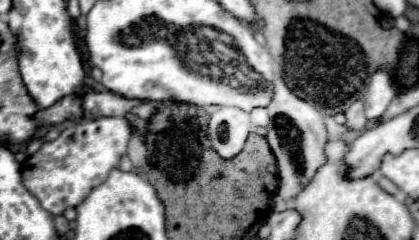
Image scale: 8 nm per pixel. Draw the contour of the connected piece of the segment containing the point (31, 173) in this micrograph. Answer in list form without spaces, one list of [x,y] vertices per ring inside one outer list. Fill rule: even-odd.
[[[95,118],[95,120],[81,120],[71,124],[69,128],[65,128],[55,140],[45,142],[39,152],[35,152],[33,156],[29,156],[23,162],[23,186],[35,196],[39,198],[41,206],[45,210],[49,210],[51,214],[61,214],[67,208],[75,208],[95,186],[99,186],[101,182],[105,182],[107,174],[119,164],[119,158],[125,154],[127,150],[127,142],[131,136],[131,126],[125,118]]]

